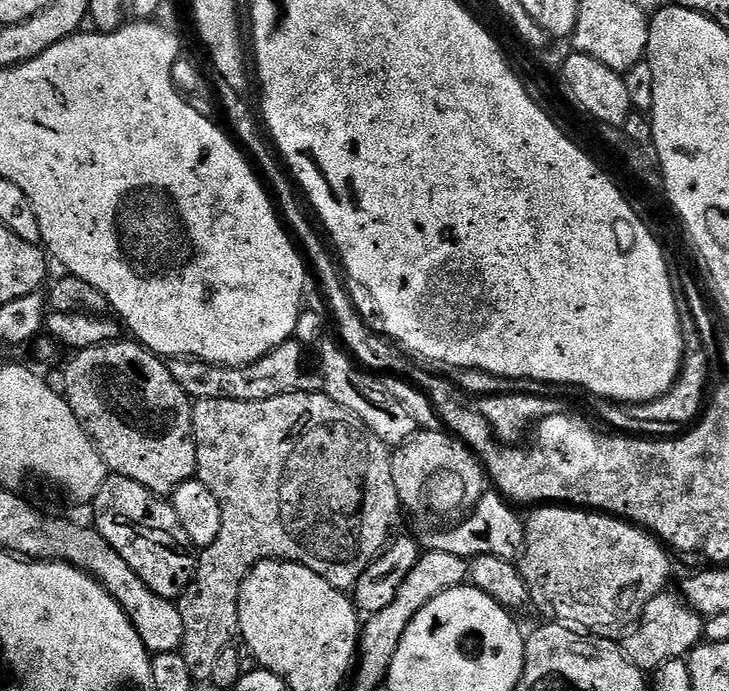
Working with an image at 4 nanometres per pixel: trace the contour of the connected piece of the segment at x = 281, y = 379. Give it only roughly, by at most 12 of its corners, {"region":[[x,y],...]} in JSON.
{"region":[[287,340],[253,364],[169,359],[193,401],[258,402],[293,391],[305,345]]}

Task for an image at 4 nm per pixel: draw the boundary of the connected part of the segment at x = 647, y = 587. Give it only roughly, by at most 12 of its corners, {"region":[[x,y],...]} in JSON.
{"region":[[576,506],[523,521],[531,603],[588,630],[643,612],[672,564]]}

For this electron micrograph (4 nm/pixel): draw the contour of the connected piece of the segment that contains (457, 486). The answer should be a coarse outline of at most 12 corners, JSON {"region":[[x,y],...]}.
{"region":[[418,430],[391,453],[407,511],[448,516],[486,492],[447,431]]}

